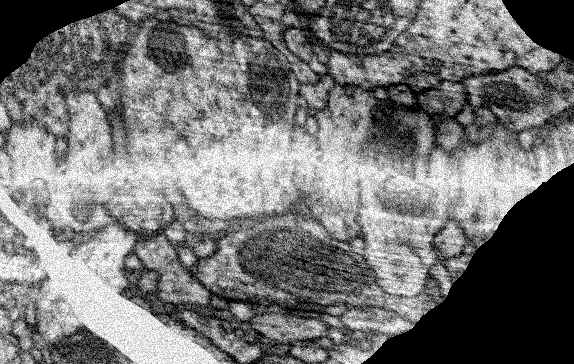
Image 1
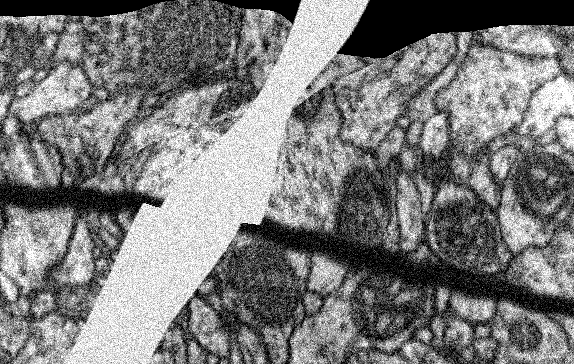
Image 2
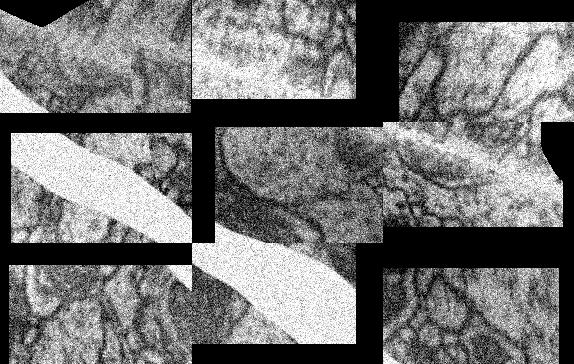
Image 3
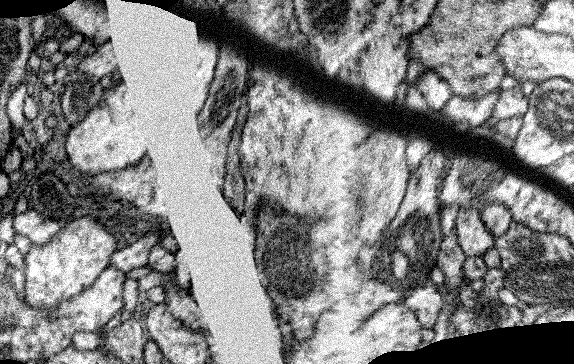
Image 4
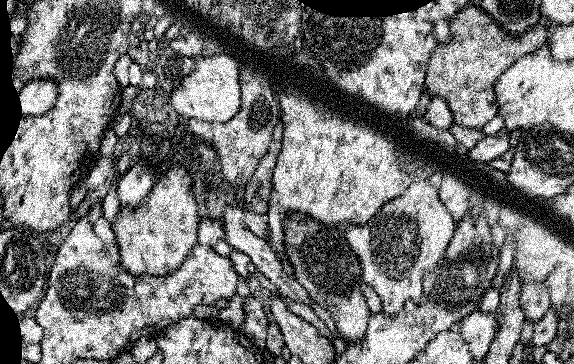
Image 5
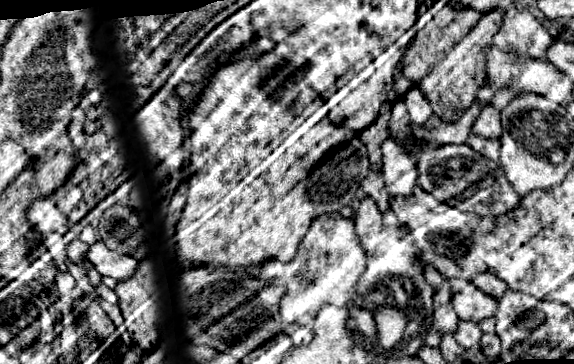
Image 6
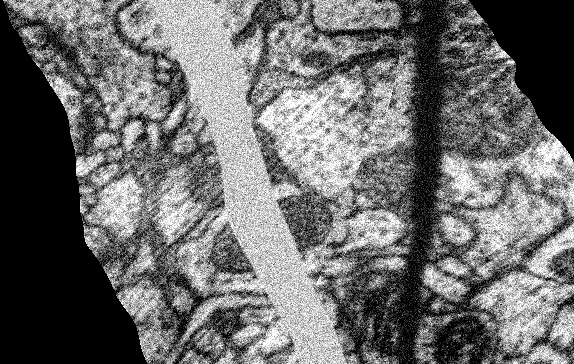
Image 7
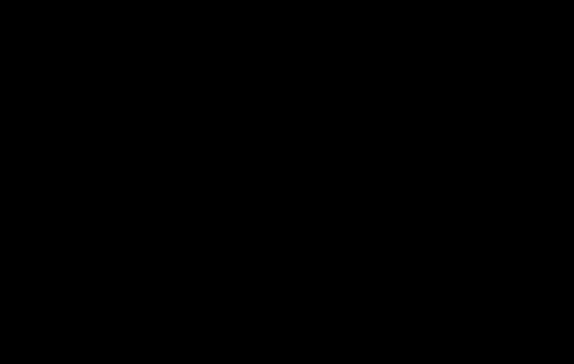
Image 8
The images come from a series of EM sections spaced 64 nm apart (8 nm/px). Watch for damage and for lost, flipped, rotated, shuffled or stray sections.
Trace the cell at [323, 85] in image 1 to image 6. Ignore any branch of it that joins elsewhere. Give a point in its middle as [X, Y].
[367, 218]

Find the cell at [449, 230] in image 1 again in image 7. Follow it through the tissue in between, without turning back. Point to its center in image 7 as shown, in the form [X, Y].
[189, 363]

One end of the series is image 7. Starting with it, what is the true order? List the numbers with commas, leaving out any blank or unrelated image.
7, 5, 4, 6, 2, 3, 1

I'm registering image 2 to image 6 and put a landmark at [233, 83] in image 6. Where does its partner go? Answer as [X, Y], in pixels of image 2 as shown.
[189, 105]

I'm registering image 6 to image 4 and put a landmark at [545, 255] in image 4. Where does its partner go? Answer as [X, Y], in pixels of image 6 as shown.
[544, 324]

